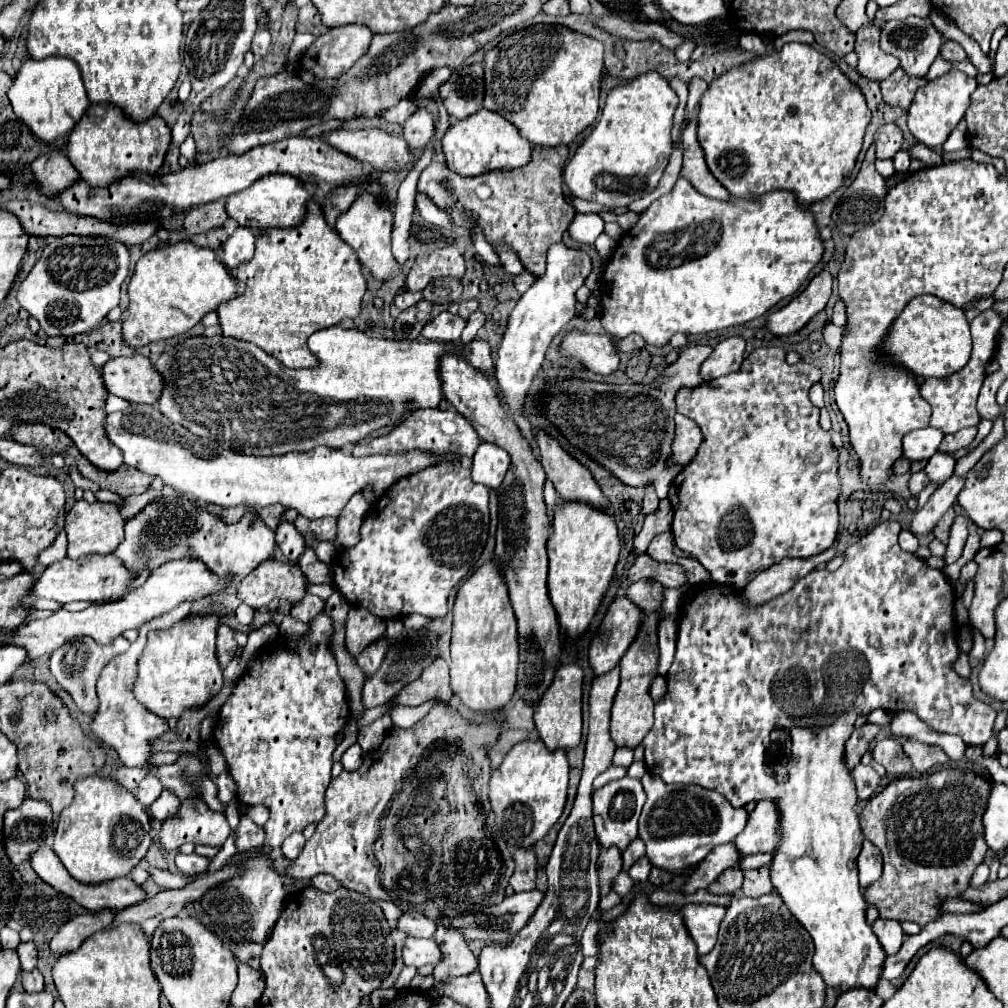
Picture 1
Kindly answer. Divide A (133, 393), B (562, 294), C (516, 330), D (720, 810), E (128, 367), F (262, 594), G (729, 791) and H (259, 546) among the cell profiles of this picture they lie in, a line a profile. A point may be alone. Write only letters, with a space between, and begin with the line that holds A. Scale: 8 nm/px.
A E
B C
D
F
G
H

